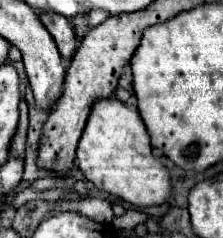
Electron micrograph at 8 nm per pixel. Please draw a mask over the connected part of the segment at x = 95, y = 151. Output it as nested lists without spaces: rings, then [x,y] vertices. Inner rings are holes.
[[[100,100],[94,104],[84,134],[80,138],[78,150],[76,150],[76,160],[78,160],[78,168],[82,170],[84,178],[88,182],[92,182],[98,190],[108,192],[112,196],[118,196],[122,200],[126,200],[128,204],[136,206],[136,208],[148,208],[148,206],[160,206],[166,204],[170,194],[172,194],[172,186],[170,186],[170,170],[152,154],[152,146],[150,146],[150,136],[144,130],[144,122],[138,114],[138,110],[128,108],[126,104],[122,104],[120,100]]]

